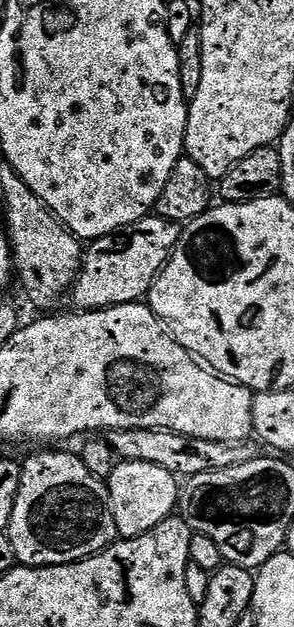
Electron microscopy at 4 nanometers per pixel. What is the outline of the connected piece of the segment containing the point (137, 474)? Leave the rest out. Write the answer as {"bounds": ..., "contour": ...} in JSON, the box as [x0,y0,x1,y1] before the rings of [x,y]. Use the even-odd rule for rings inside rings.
{"bounds":[106,460,181,538],"contour":[[[124,460],[116,463],[106,486],[111,492],[115,531],[120,537],[126,538],[140,536],[167,520],[176,511],[181,484],[176,473],[165,470],[153,462]]]}

